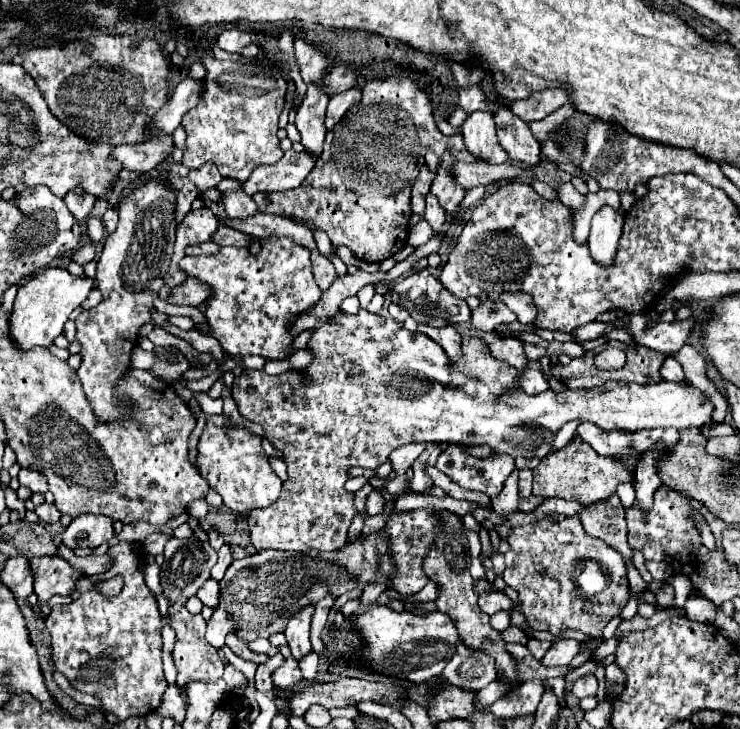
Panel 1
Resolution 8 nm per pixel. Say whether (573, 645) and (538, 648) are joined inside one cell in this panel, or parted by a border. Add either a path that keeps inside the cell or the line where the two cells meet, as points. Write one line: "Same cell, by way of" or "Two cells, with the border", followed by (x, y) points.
Two cells, with the border (540, 661), (543, 659), (543, 656), (545, 656), (545, 654), (547, 653), (547, 650), (549, 650), (549, 648), (552, 646), (552, 643)

